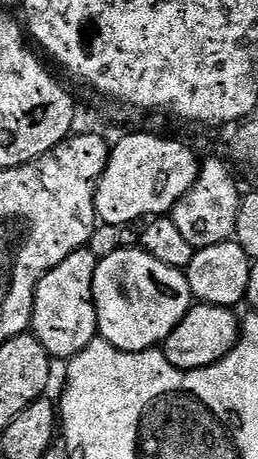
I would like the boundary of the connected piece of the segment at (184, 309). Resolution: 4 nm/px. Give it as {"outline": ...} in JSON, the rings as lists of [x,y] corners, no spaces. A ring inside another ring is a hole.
{"outline":[[[141,248],[135,250],[111,250],[95,263],[91,280],[91,302],[95,308],[95,325],[102,341],[125,352],[150,350],[158,347],[174,326],[183,319],[193,305],[193,295],[182,269],[153,260]]]}

